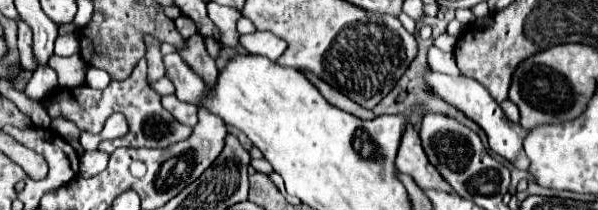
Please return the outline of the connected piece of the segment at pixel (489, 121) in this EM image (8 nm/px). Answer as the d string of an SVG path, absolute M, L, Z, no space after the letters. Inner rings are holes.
M429 71L429 73L427 73L427 83L429 83L429 87L433 87L447 103L451 103L451 105L455 105L457 109L461 109L467 117L471 117L473 121L477 121L477 123L485 129L485 133L487 133L487 137L489 137L489 147L491 147L495 153L499 153L499 155L503 155L505 159L509 159L517 169L523 169L523 171L529 169L529 159L525 157L525 151L521 149L521 141L525 141L527 129L521 127L519 123L509 121L507 115L501 111L499 103L489 95L489 91L487 91L483 85L479 85L479 83L477 83L475 79L471 79L471 77L449 77L449 75L441 75L441 73L435 73L435 71Z

